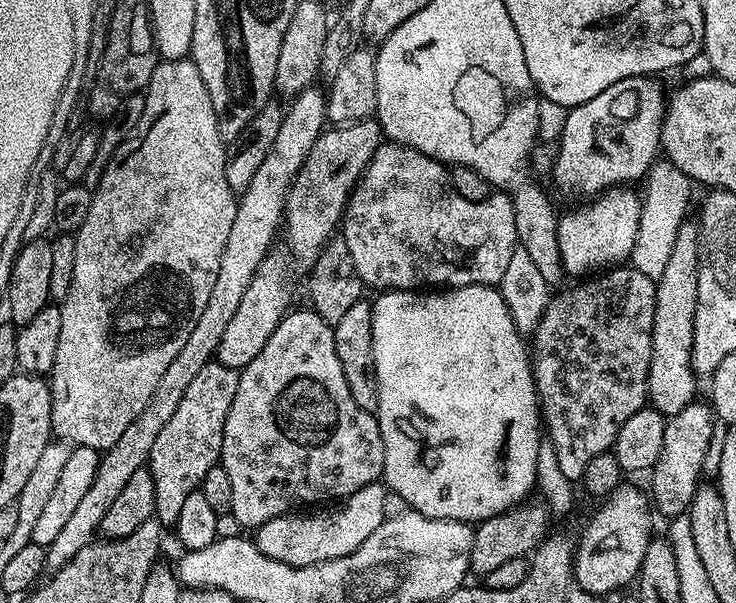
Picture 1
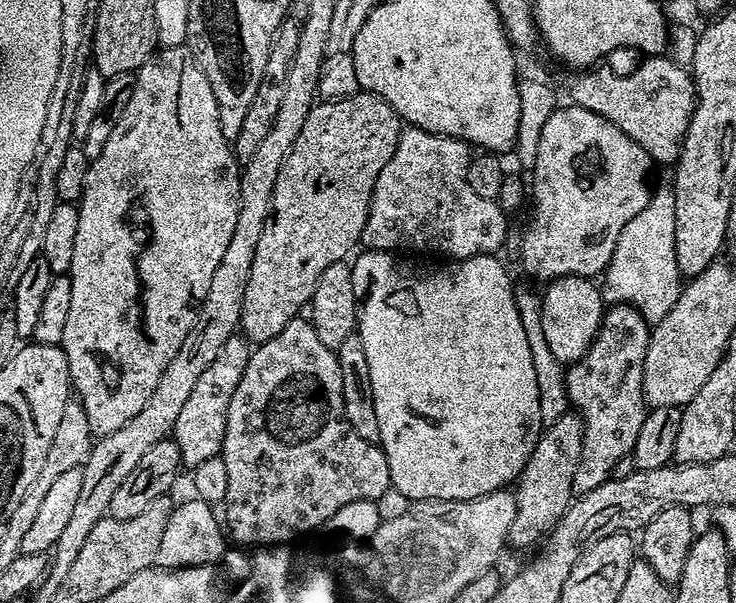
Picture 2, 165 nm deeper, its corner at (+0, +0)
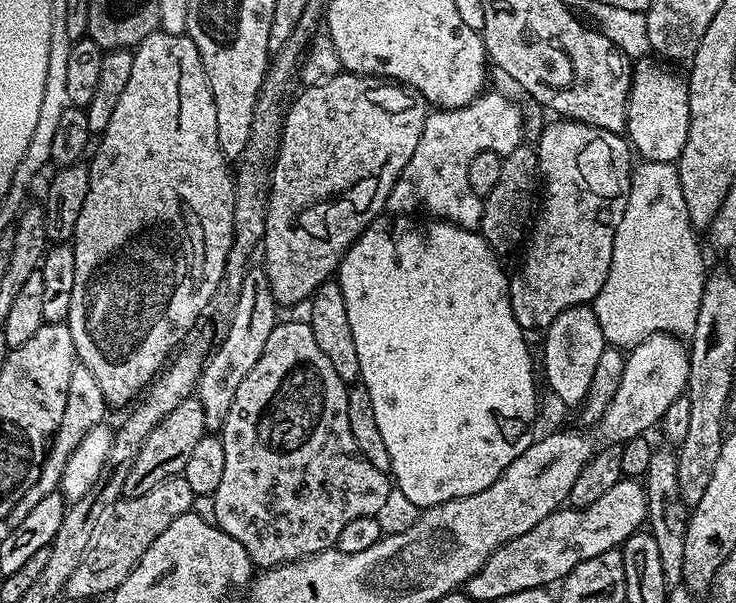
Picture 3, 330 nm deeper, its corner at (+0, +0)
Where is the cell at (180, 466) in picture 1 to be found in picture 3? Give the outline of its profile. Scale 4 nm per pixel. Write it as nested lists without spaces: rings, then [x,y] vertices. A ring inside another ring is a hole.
[[[263,266],[249,267],[234,300],[236,305],[232,308],[228,329],[225,330],[216,353],[205,359],[204,369],[194,393],[196,399],[202,402],[202,414],[206,414],[206,429],[212,434],[223,429],[226,414],[230,414],[230,405],[234,402],[234,394],[238,394],[238,386],[242,386],[242,378],[246,378],[246,374],[254,370],[258,358],[262,358],[262,350],[266,350],[270,330],[274,330],[278,323],[278,305],[270,290],[270,278]]]

